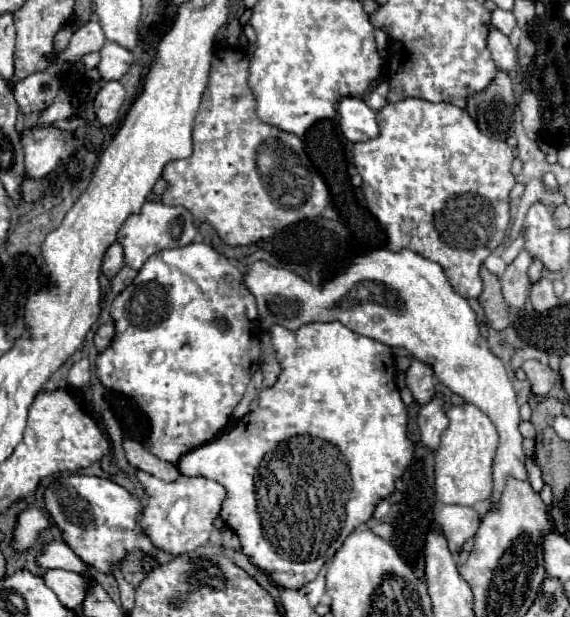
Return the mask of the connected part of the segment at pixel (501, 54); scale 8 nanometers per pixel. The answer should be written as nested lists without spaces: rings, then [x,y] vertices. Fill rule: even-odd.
[[[492,22],[488,24],[488,50],[500,70],[514,70],[516,66],[516,48],[510,44],[508,36],[502,34]]]

